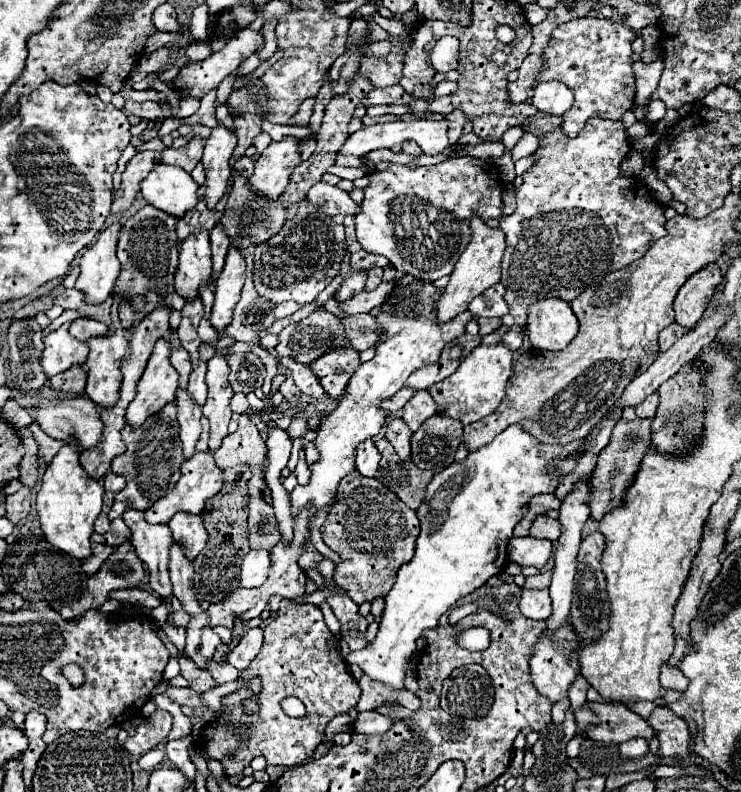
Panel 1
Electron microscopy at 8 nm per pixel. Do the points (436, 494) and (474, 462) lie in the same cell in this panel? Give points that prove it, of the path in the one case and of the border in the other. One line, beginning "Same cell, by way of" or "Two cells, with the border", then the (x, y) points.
Same cell, by way of (453, 481)

